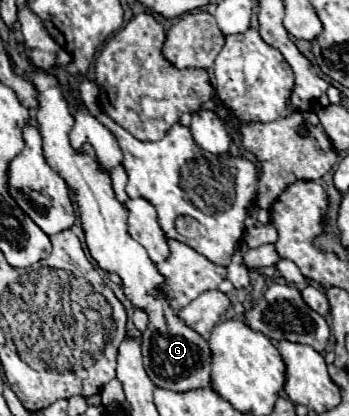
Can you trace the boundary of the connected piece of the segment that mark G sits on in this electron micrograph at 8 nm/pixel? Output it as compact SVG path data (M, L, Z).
M35 70L33 72L33 86L39 92L39 132L43 136L43 152L47 162L53 170L57 170L69 188L75 190L75 200L81 210L81 222L85 230L85 240L89 246L91 256L97 260L97 264L107 270L115 272L123 280L123 288L127 298L141 310L149 314L149 326L141 334L143 344L143 364L145 372L153 380L155 386L165 386L169 390L191 390L191 388L203 388L209 386L211 374L209 374L209 346L207 340L201 338L195 330L189 330L177 318L173 312L169 300L155 290L159 282L163 282L163 276L157 272L155 264L149 260L145 248L137 244L129 234L125 226L125 208L121 202L117 202L111 178L105 174L89 146L85 146L83 154L77 154L69 144L69 130L73 126L73 116L69 112L69 106L57 86L57 80L51 76L51 72Z

